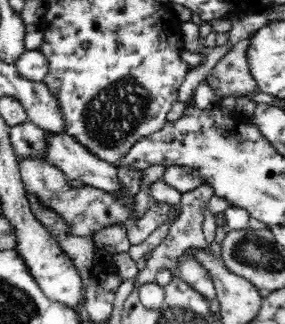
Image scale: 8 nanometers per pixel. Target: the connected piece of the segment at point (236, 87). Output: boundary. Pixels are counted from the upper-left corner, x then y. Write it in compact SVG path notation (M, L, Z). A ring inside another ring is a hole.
M252 35L235 43L209 72L207 84L213 88L215 96L225 98L237 93L250 96L257 91L255 78L247 62L247 49L251 45Z

